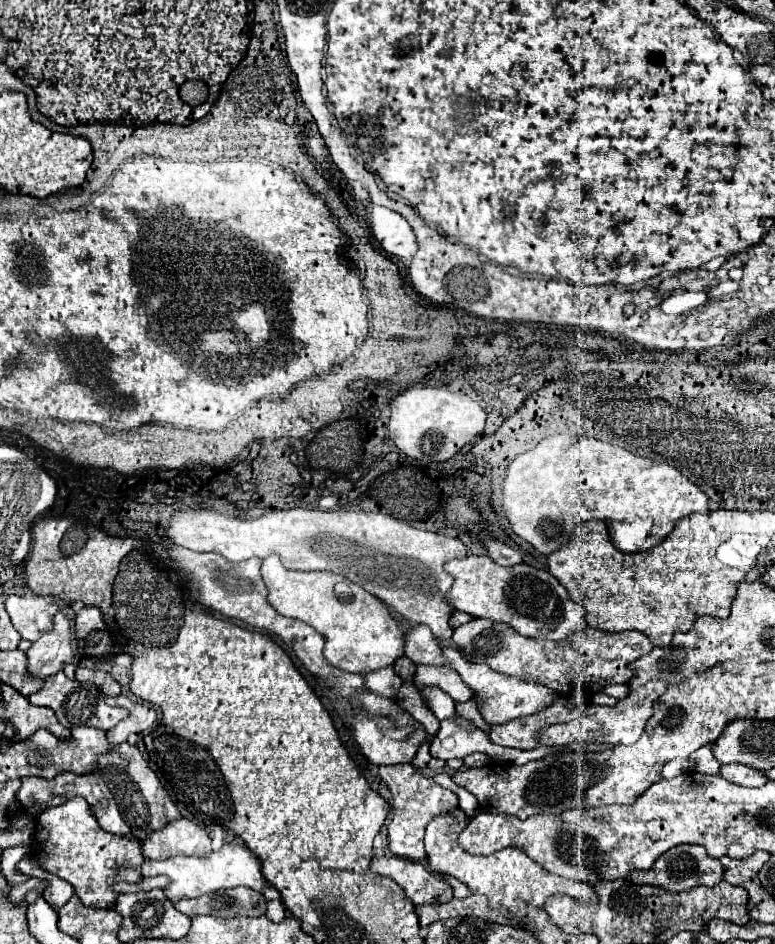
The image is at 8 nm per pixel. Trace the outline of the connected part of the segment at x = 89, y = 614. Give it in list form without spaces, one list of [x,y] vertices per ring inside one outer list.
[[[87,606],[77,612],[75,634],[77,638],[97,638],[97,630],[101,630],[101,624],[105,624],[101,612],[93,606]]]

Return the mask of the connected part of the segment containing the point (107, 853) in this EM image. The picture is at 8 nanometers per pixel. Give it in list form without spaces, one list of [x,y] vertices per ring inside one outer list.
[[[71,798],[57,808],[47,808],[37,818],[31,850],[39,866],[45,872],[69,882],[85,906],[105,908],[105,902],[115,902],[111,890],[113,882],[141,880],[139,866],[143,856],[139,842],[109,834],[99,828],[97,820],[91,816],[89,804],[83,798]]]

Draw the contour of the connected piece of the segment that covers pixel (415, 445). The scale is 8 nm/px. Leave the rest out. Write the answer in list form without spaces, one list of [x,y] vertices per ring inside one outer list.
[[[409,388],[407,392],[395,396],[391,400],[391,418],[389,418],[389,436],[397,444],[401,452],[415,460],[423,462],[445,462],[449,460],[457,450],[461,450],[467,442],[471,442],[477,434],[481,434],[485,428],[485,410],[471,400],[463,392],[449,392],[445,388]]]

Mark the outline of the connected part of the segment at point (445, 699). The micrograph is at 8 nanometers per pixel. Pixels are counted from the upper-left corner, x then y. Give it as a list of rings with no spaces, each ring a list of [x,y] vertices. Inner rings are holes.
[[[423,688],[421,690],[421,696],[423,698],[427,698],[427,706],[431,708],[431,712],[439,718],[439,720],[449,720],[449,718],[453,718],[453,720],[457,720],[457,724],[459,726],[471,726],[473,722],[471,720],[465,720],[465,718],[461,718],[457,712],[455,712],[455,704],[453,704],[453,698],[449,696],[449,694],[445,694],[443,690],[439,690],[439,688]]]

